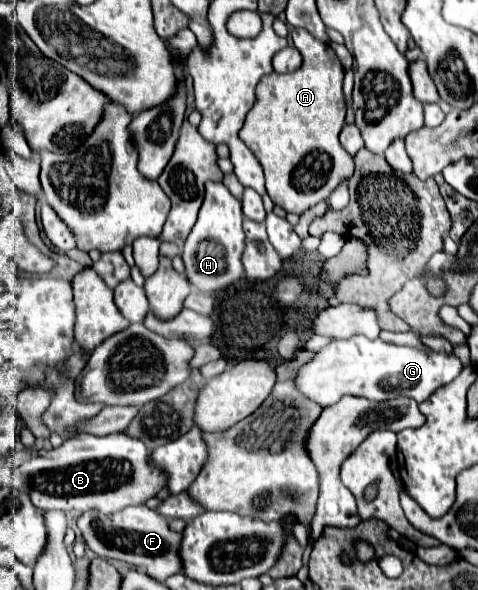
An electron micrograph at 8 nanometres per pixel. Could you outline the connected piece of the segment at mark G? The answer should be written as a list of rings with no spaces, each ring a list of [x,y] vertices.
[[[354,335],[348,341],[332,341],[320,349],[310,363],[300,367],[296,383],[306,397],[320,403],[322,407],[340,401],[344,395],[366,397],[372,401],[388,401],[406,395],[422,403],[436,389],[454,381],[462,369],[462,361],[454,353],[414,349],[386,343],[382,339],[372,341],[362,335]]]

